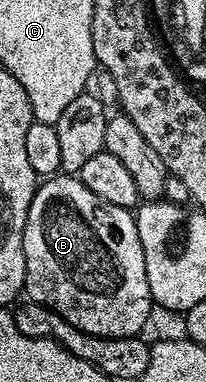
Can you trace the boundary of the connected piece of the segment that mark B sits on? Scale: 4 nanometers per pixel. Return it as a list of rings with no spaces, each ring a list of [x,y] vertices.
[[[57,174],[37,187],[30,202],[24,227],[26,278],[23,295],[38,302],[54,314],[66,318],[70,326],[78,326],[86,334],[102,338],[140,336],[152,316],[154,305],[150,282],[146,282],[146,258],[138,238],[136,217],[129,209],[102,202],[98,194],[90,194],[76,174]]]

